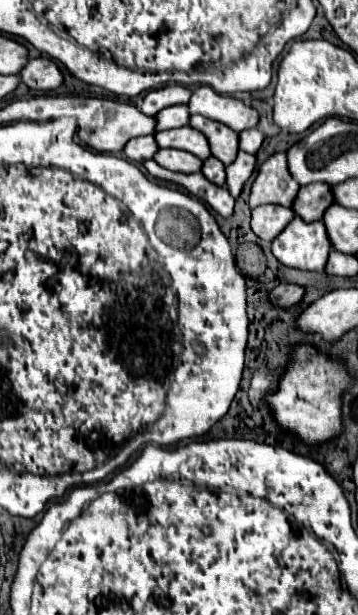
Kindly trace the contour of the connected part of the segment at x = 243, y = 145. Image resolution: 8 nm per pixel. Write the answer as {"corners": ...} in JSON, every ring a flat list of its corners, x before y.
{"corners":[[256,127,238,133,238,149,246,151,246,153,252,153,252,155,260,149,262,141,264,141,264,135]]}

